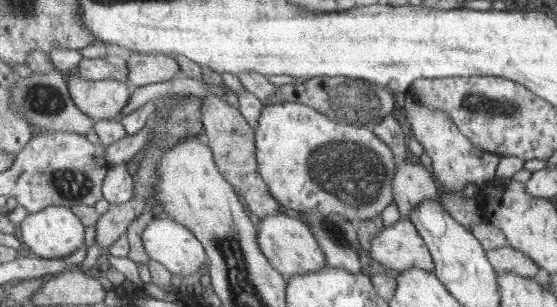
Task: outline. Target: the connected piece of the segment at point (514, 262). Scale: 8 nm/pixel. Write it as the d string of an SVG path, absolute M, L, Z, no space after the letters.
M510 245L489 250L488 255L495 270L499 273L505 270L525 278L533 278L540 270L540 267L528 255L524 255L523 252L512 248Z

